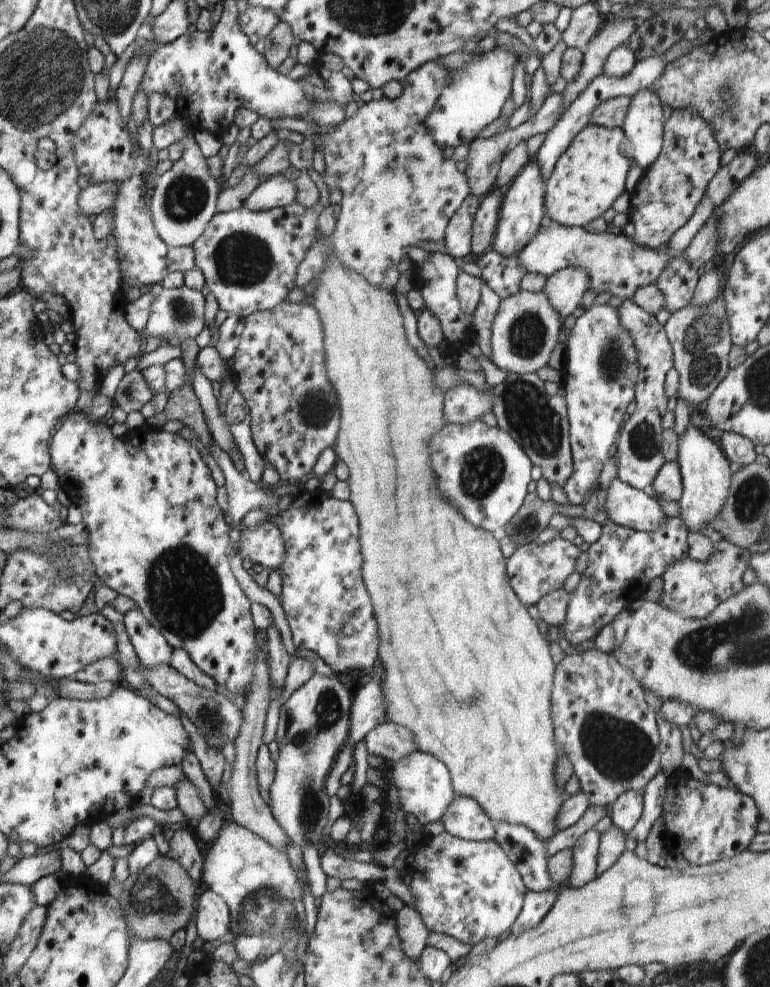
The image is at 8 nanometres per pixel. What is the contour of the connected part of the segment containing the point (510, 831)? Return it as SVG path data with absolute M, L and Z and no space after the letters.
M506 821L499 822L494 828L493 839L519 870L528 891L556 889L559 892L563 888L550 878L544 843L529 828Z

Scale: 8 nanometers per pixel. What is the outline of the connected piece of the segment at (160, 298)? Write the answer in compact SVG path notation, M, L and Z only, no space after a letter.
M182 285L175 289L163 288L162 292L154 297L144 333L146 337L156 336L156 338L166 340L174 336L180 340L195 339L206 326L204 294Z

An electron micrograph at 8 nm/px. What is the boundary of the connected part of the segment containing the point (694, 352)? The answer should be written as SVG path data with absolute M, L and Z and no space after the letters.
M718 294L718 297L706 306L698 306L698 304L690 304L678 312L672 313L668 318L668 322L664 326L670 346L674 354L674 366L678 370L679 375L679 392L677 393L691 410L704 407L705 400L708 400L712 392L716 390L718 384L724 380L729 369L729 354L732 350L733 343L731 342L730 324L728 316L726 316L726 302L724 294Z

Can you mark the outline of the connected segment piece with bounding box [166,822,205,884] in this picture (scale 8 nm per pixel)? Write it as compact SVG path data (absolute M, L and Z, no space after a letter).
M184 822L177 829L174 829L175 834L169 842L170 850L166 856L178 860L188 870L188 876L199 884L202 881L205 859L197 844L198 837L186 830L186 824L188 822Z

